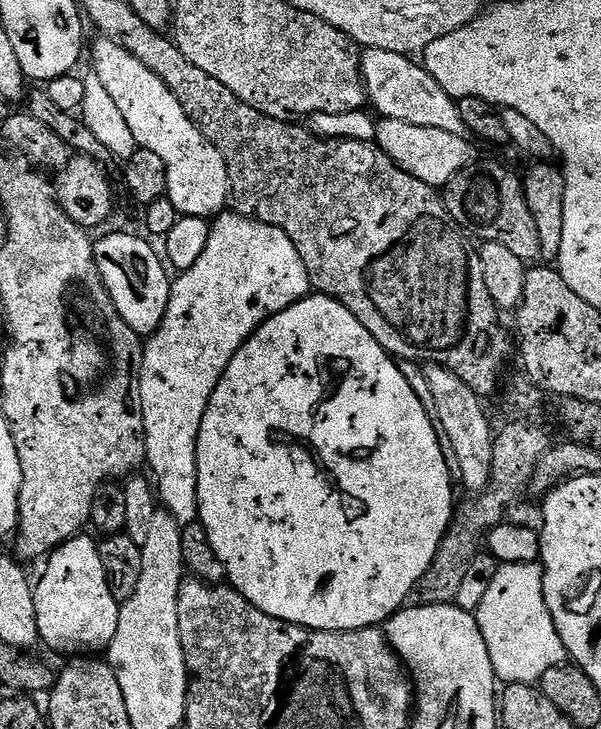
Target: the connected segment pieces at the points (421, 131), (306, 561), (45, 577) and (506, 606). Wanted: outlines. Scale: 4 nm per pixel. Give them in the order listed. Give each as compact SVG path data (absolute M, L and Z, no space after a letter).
M381 119L376 125L376 147L383 150L406 174L426 182L437 190L452 183L465 168L473 163L469 141L458 134L446 134L446 130L434 130L430 126L414 126L401 120Z
M309 294L304 299L299 300L297 304L291 304L286 310L274 314L240 347L238 354L234 354L234 358L230 358L230 366L226 366L214 394L210 394L206 414L202 414L202 426L198 430L196 457L198 458L198 502L200 503L198 520L204 525L206 538L210 538L210 546L214 546L214 554L218 554L218 558L222 558L227 583L237 592L241 592L254 606L258 606L258 610L262 610L282 622L310 628L314 632L349 632L359 628L375 628L383 625L395 612L400 611L409 603L412 591L415 590L418 581L424 577L426 570L430 570L430 566L434 562L434 554L438 554L438 546L444 540L449 528L452 527L454 515L452 480L454 484L454 472L450 467L450 460L446 455L446 448L442 443L442 436L437 425L427 413L426 408L422 406L418 395L411 389L410 383L403 377L399 363L388 355L387 350L374 338L374 334L370 334L370 330L366 330L366 326L362 326L362 322L358 322L354 313L346 310L346 306L342 306L342 302L329 296Z
M88 534L73 536L60 545L59 549L47 557L48 565L40 576L40 581L34 584L34 610L38 622L40 644L50 651L57 652L65 658L79 657L81 654L100 654L109 646L118 630L121 601L110 594L110 586L106 582L106 569L102 567L102 554L99 543L91 540Z
M539 563L534 564L500 564L494 580L490 584L486 596L482 599L481 605L478 606L474 613L478 626L482 630L482 638L486 638L486 650L490 650L490 666L494 666L494 674L497 681L509 684L531 684L535 685L542 678L542 674L546 674L546 670L565 663L568 660L568 651L566 646L562 646L562 638L558 634L558 630L554 626L554 618L550 618L550 606L546 606L546 594L544 593L544 569Z

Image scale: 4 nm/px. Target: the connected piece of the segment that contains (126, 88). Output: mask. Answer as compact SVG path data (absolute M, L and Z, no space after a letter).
M100 38L97 41L92 48L91 67L98 77L102 78L102 83L106 86L110 97L114 98L115 105L122 110L122 115L126 118L126 123L130 126L130 131L134 134L139 147L154 150L154 154L158 154L158 158L166 162L168 200L173 203L180 216L215 218L221 215L228 204L228 171L220 151L202 135L200 127L190 119L186 110L182 110L182 102L174 98L170 86L166 86L166 82L158 78L158 74L154 74L150 66L142 66L142 62L138 62L138 58L130 54L130 50L118 46L113 40Z

